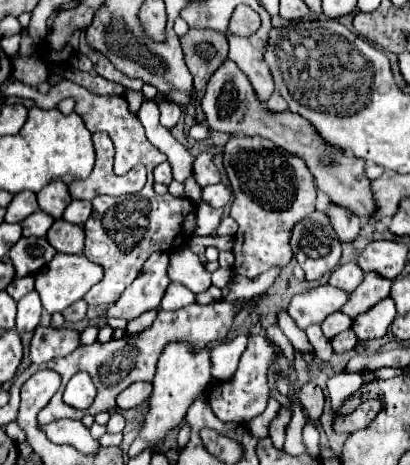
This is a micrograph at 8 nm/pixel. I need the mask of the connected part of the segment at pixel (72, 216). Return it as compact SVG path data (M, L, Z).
M73 200L65 212L63 212L63 218L71 224L85 224L85 220L89 218L93 206L91 206L91 200Z

